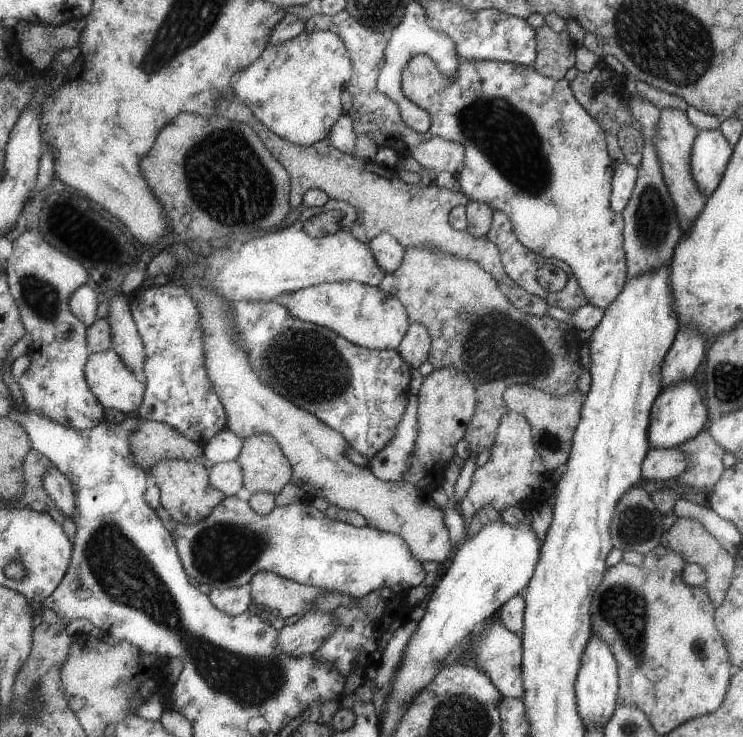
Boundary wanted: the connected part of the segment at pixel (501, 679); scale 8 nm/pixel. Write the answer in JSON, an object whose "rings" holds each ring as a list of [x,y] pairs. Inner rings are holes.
{"rings":[[[492,623],[477,626],[466,635],[459,645],[450,649],[448,656],[440,663],[440,668],[457,659],[465,659],[476,669],[481,669],[498,688],[501,698],[521,699],[525,692],[522,684],[523,644],[519,634],[509,632],[503,624]]]}

